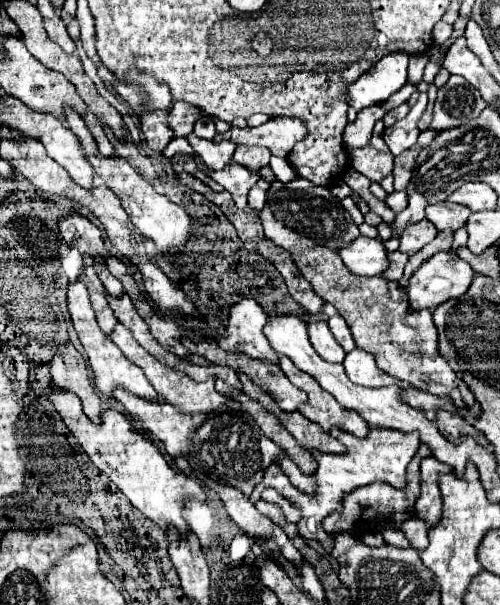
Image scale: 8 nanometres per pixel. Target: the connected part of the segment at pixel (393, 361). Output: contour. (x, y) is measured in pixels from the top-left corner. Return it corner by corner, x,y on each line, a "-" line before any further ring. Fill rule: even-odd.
269,206
259,212
259,218
263,222
265,236
291,254
295,266
299,268
303,278
309,280
315,294
319,294
325,302
331,302
345,318
357,348
373,354
377,366
383,372
391,374
397,380
409,382
417,390
431,392
435,396
449,396
455,406
465,408
457,384
453,382
457,380
457,374
437,352
437,330
431,312
411,310
407,302
407,292
399,282
389,282
383,276
367,278
351,274
343,266
343,260
335,250
315,244
311,238
283,226
283,222
279,222
271,214

